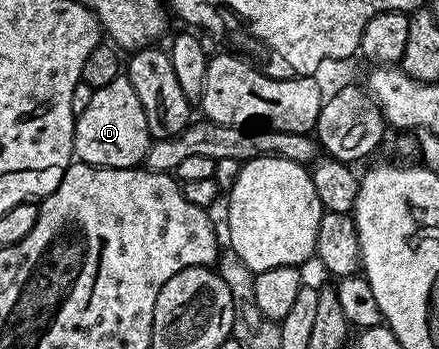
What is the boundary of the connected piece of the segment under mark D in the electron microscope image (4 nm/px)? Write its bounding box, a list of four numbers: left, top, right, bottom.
[73,76,151,170]

